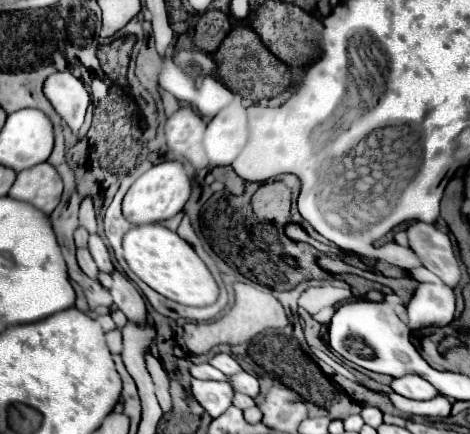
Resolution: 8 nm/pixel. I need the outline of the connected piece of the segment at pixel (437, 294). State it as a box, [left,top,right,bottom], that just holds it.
[408,283,454,329]

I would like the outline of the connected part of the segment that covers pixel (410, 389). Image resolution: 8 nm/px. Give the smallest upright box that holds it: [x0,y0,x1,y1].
[390,375,438,399]

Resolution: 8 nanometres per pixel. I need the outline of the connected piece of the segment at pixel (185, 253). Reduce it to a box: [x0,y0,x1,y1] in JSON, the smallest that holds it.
[122,223,218,307]

